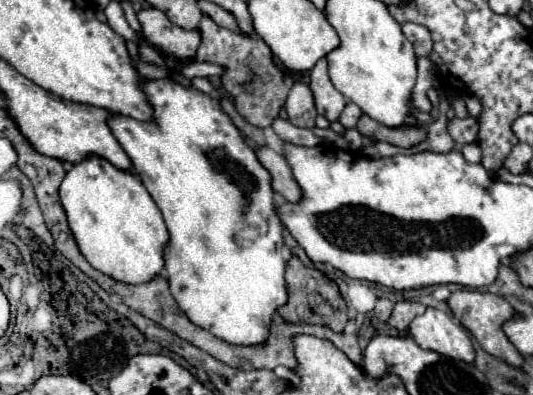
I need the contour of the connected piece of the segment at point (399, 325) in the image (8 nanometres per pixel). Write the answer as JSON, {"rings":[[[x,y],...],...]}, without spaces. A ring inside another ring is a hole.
{"rings":[[[398,301],[394,311],[392,311],[392,317],[388,319],[388,323],[392,327],[396,327],[398,331],[404,331],[408,329],[408,325],[412,323],[414,317],[422,315],[426,311],[426,307],[422,303],[410,303],[410,301]]]}

